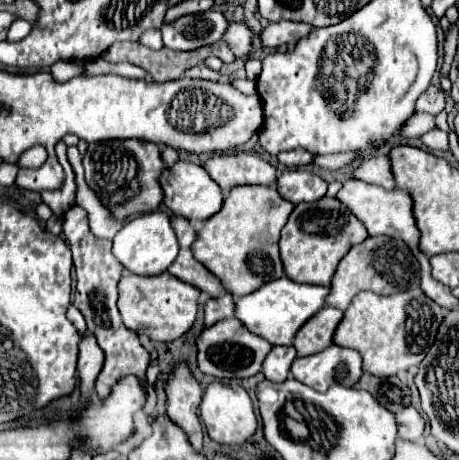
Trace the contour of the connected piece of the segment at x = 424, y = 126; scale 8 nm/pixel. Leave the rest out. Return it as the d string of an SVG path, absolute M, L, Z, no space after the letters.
M415 112L405 123L405 127L399 131L401 137L421 137L423 133L431 131L435 127L435 115L425 112Z

